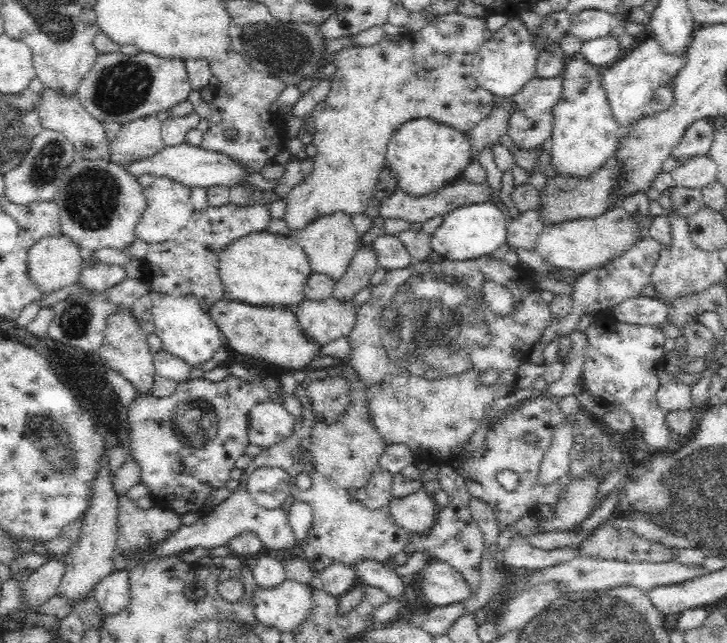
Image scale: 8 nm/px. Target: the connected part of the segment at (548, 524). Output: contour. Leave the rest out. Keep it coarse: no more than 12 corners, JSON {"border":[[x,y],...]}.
{"border":[[596,477],[568,486],[538,533],[578,530],[599,505]]}

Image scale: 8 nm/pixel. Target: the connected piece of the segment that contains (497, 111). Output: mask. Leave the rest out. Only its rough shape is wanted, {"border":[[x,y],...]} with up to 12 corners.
{"border":[[511,102],[469,130],[471,162],[507,134]]}

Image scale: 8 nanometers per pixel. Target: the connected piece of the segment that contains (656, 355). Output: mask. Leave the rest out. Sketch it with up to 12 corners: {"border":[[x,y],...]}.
{"border":[[598,314],[585,330],[582,377],[634,417],[653,453],[672,430],[655,394],[660,326]]}

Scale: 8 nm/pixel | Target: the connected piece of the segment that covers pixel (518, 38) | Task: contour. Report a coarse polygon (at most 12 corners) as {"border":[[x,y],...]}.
{"border":[[510,18],[481,46],[473,76],[512,98],[536,77],[538,50]]}

